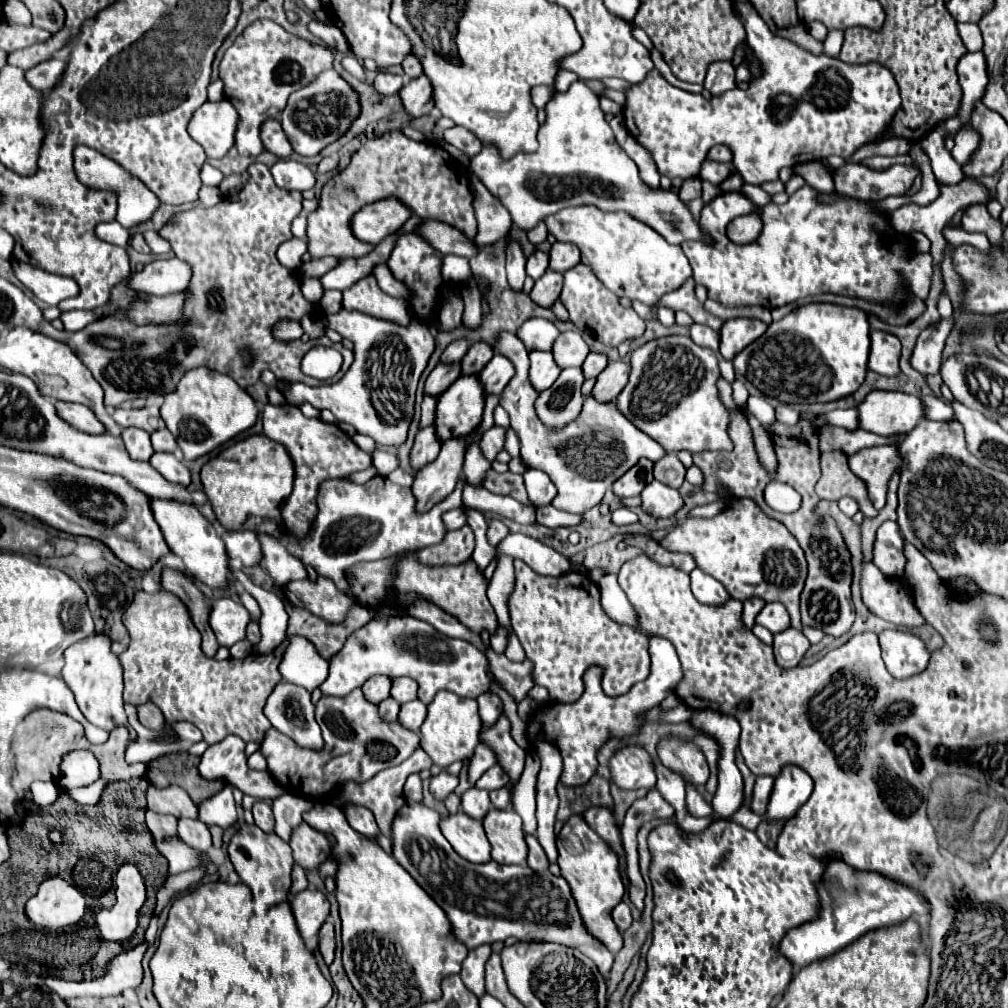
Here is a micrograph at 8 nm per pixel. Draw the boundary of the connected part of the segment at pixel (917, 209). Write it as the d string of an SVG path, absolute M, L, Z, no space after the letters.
M965 178L959 185L943 185L939 183L939 197L927 206L919 206L911 203L904 205L899 209L893 211L889 215L889 221L891 221L891 227L897 231L897 233L913 233L913 231L921 231L925 233L929 239L931 239L931 255L933 255L933 261L937 265L941 265L943 261L943 255L947 251L947 241L943 237L943 227L951 221L951 217L961 209L961 207L967 207L969 203L985 203L987 201L987 191L983 185L979 185L979 182Z

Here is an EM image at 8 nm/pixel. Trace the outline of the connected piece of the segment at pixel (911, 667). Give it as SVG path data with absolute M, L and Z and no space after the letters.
M887 629L879 633L879 645L889 673L897 679L917 675L929 665L931 651L927 649L925 641L913 633Z

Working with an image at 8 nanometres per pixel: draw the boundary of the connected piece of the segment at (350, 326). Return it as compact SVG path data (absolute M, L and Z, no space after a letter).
M345 309L335 315L325 315L323 323L353 341L355 361L339 379L339 383L319 387L293 383L287 391L283 391L287 403L311 403L321 411L329 409L337 423L353 425L357 433L373 437L377 445L399 447L409 433L419 377L435 349L433 331L419 319L413 319L409 327L401 327L359 311L353 313Z

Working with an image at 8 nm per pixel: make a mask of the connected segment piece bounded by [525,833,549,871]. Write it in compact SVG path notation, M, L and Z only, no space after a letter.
M525 833L525 841L527 841L527 847L529 847L529 855L527 855L527 865L535 871L545 871L549 867L549 861L543 853L543 849L539 847L537 839L533 835L527 835Z

